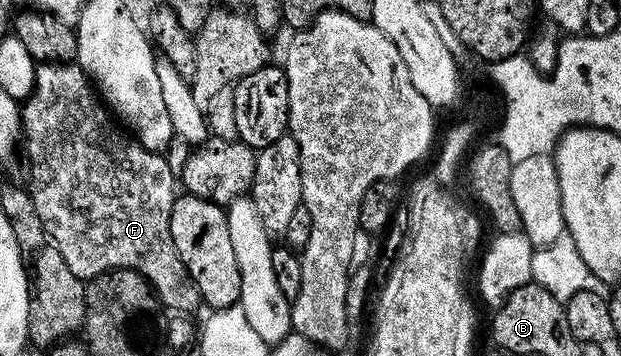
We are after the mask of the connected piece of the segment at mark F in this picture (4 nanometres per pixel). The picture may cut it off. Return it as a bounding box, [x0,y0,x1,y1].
[21,61,201,312]

